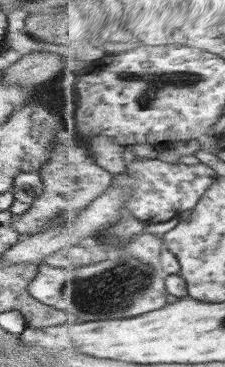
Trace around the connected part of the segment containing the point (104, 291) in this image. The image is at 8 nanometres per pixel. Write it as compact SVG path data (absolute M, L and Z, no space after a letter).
M114 257L97 265L55 268L43 262L27 292L44 305L67 312L79 312L84 321L133 318L161 310L169 304L167 275L137 257Z

